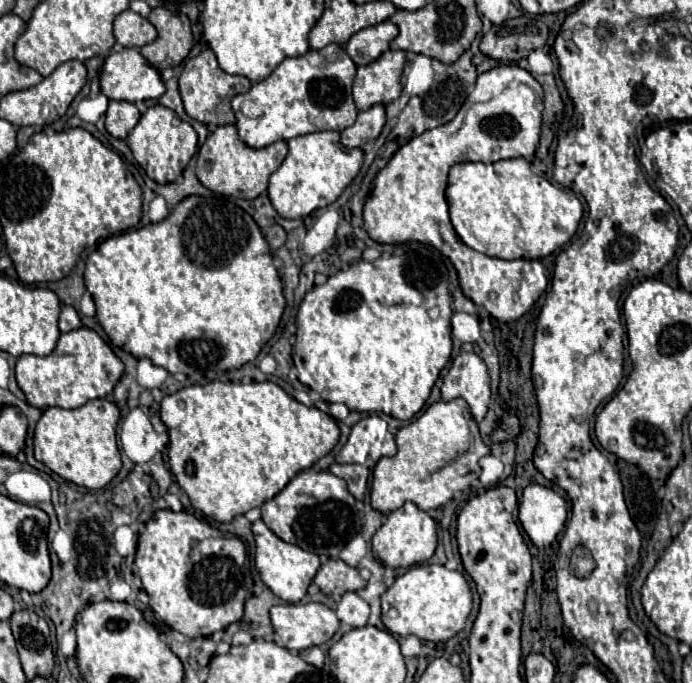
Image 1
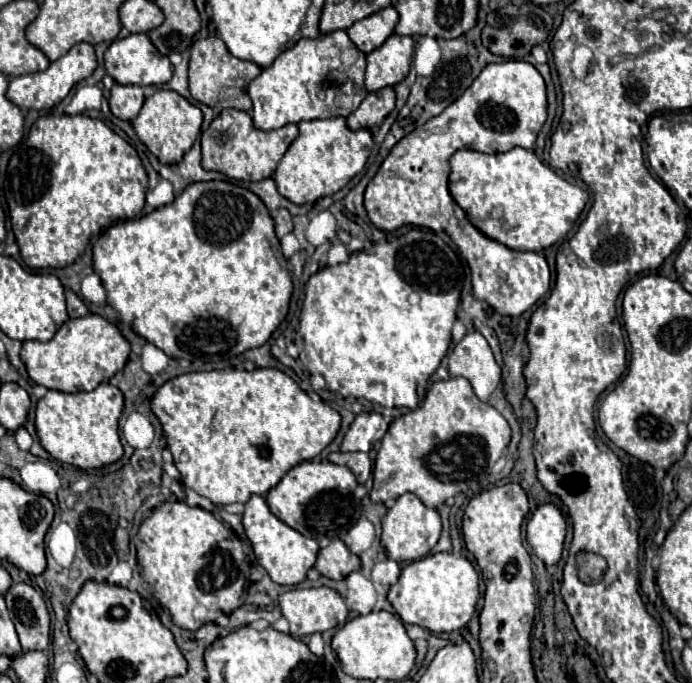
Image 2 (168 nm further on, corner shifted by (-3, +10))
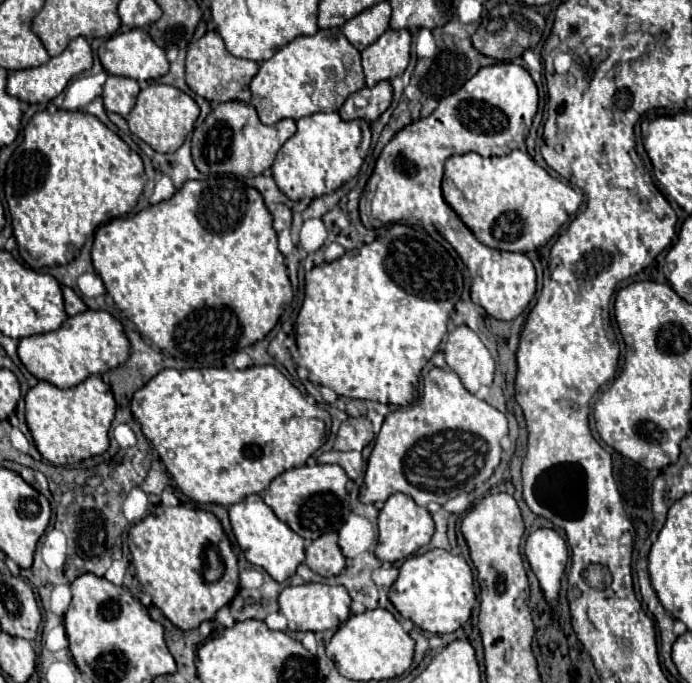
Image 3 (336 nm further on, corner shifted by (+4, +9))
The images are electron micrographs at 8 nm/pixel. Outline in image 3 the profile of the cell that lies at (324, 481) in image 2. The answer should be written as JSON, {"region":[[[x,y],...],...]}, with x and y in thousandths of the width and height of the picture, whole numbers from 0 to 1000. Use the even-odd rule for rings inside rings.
{"region":[[[438,681],[406,693],[395,707],[380,719],[380,734],[395,745],[395,751],[415,766],[438,789],[458,789],[470,780],[490,777],[499,757],[499,728],[501,728],[501,695],[487,681]]]}

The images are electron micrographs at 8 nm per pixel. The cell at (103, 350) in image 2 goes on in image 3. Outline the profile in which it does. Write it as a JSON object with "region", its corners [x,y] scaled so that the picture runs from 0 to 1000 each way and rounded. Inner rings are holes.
{"region":[[[126,452],[123,458],[100,464],[82,485],[33,493],[27,499],[25,517],[36,540],[56,558],[100,570],[120,561],[132,549],[149,549],[152,543],[181,531],[186,523],[186,499],[175,473],[155,455]]]}

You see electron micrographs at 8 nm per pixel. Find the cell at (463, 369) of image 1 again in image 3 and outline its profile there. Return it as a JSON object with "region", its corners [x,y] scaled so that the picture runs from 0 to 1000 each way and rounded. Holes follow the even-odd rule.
{"region":[[[663,476],[649,488],[643,505],[643,529],[646,537],[666,552],[666,561],[678,575],[689,575],[698,564],[712,561],[712,523],[689,488],[675,476]]]}

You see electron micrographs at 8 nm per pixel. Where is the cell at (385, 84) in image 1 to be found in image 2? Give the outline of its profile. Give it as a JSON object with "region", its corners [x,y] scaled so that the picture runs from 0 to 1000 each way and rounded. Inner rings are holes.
{"region":[[[566,50],[549,70],[538,73],[529,88],[529,132],[540,135],[555,126],[569,126],[590,111],[598,79],[595,53]]]}

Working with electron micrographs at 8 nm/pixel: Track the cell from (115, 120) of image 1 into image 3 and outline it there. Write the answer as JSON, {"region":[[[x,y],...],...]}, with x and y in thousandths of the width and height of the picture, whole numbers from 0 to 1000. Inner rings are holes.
{"region":[[[158,110],[149,127],[149,151],[155,163],[172,165],[178,171],[186,168],[186,163],[195,154],[195,145],[201,139],[201,124],[195,116],[186,113],[169,113],[169,110]]]}

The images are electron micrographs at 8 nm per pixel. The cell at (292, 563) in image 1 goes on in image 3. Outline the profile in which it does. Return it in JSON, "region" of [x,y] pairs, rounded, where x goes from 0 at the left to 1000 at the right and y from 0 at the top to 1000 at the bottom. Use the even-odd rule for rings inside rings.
{"region":[[[357,725],[348,736],[334,739],[331,760],[334,760],[337,780],[342,786],[342,795],[351,804],[357,821],[371,830],[380,830],[397,851],[409,854],[438,824],[438,818],[441,818],[438,786],[432,786],[409,763],[403,763],[400,754],[395,751],[395,745],[389,739],[383,739],[374,725]]]}

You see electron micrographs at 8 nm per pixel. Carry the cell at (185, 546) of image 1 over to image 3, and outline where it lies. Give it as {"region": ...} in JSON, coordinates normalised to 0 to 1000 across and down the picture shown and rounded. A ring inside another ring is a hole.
{"region":[[[224,739],[207,763],[186,775],[184,792],[189,826],[207,865],[215,868],[221,886],[264,924],[285,921],[293,909],[305,909],[311,898],[342,871],[342,816],[334,807],[319,766],[302,748],[270,745],[264,739]]]}

